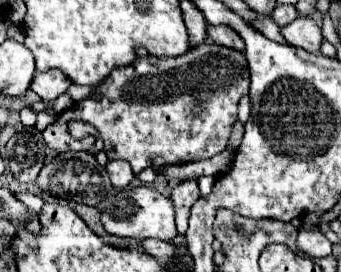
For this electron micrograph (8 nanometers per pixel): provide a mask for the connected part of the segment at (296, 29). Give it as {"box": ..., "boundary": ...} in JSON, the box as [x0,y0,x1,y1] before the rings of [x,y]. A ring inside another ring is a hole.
{"box":[282,16,324,54],"boundary":[[[298,16],[292,24],[282,28],[282,36],[290,44],[294,44],[298,48],[304,48],[304,50],[308,50],[312,54],[316,54],[320,50],[320,44],[324,40],[320,26],[308,16]]]}

